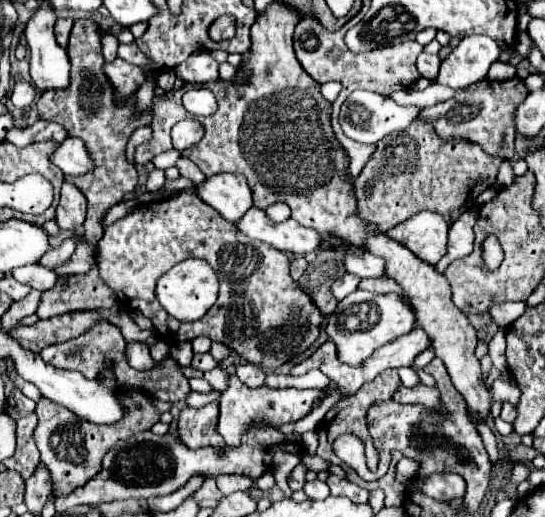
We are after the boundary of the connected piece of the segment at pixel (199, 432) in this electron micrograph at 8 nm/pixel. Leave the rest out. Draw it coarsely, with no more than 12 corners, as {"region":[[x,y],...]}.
{"region":[[217,402],[183,408],[179,440],[191,450],[223,450]]}

